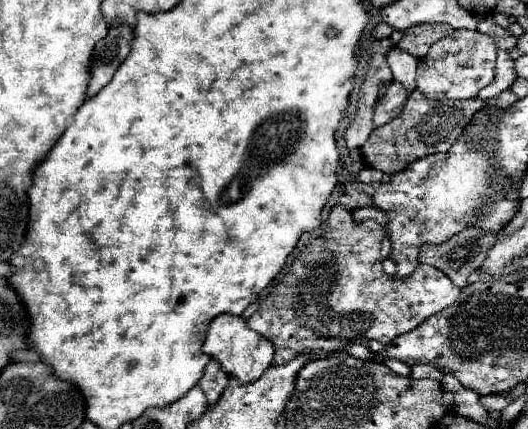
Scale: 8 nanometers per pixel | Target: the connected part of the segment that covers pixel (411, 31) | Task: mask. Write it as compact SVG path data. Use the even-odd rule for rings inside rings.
M425 23L425 25L417 25L417 27L409 27L405 33L403 33L403 39L397 43L397 47L401 51L407 51L411 53L413 57L421 59L429 47L433 43L437 43L439 39L451 35L455 29L445 25L445 23Z

